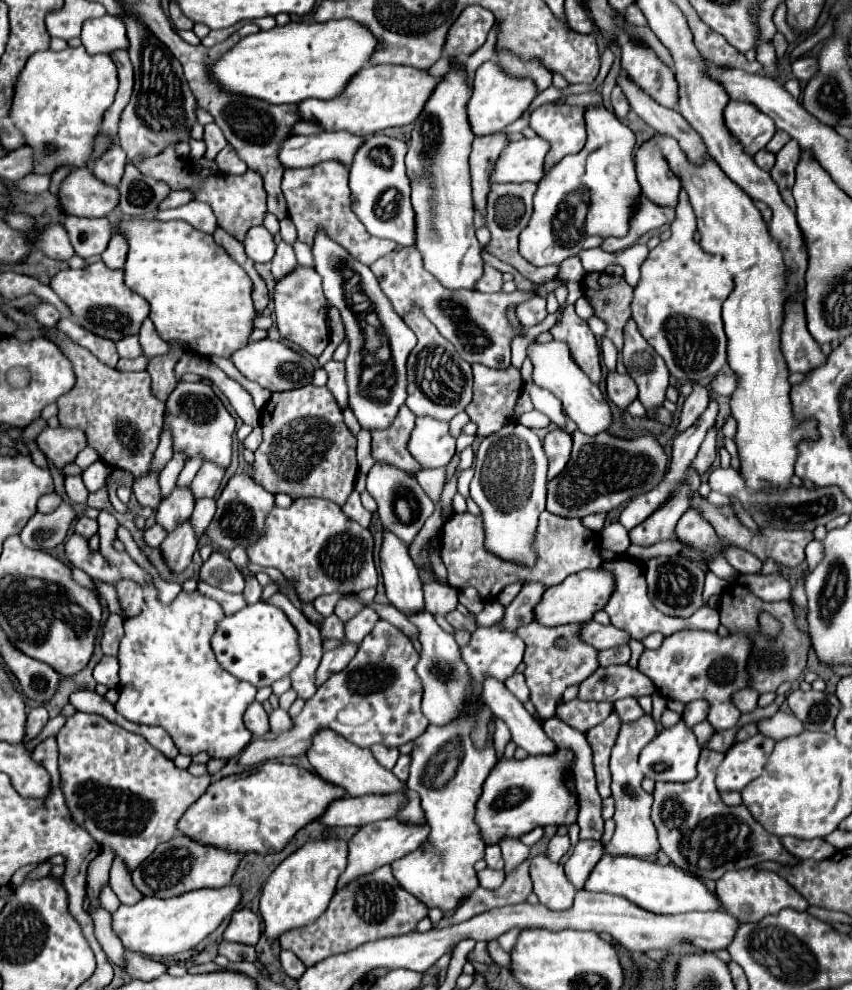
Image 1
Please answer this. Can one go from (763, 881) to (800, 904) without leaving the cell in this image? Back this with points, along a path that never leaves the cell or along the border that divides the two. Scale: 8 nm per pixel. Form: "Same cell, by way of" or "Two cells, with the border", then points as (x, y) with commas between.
Same cell, by way of (770, 876)

